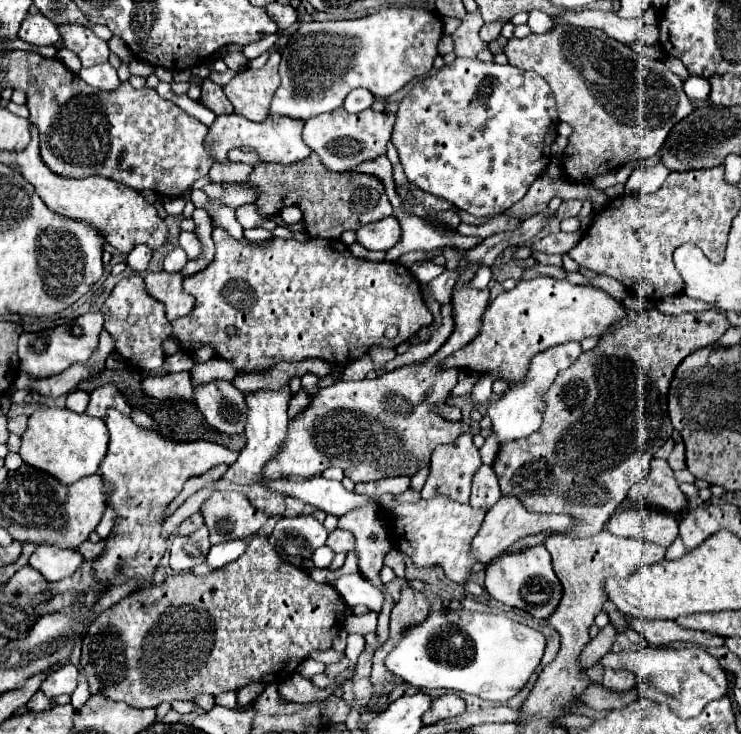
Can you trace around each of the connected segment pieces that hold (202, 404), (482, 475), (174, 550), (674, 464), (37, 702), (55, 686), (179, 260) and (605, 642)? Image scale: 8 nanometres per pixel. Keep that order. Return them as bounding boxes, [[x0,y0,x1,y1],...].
[[194,380,246,434],[470,466,500,512],[170,526,210,572],[668,442,686,470],[26,690,52,712],[40,666,78,698],[164,246,186,272],[580,622,616,668]]

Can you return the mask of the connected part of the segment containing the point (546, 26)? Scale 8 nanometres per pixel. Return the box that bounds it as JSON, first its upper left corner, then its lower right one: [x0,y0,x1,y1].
[528,12,554,34]

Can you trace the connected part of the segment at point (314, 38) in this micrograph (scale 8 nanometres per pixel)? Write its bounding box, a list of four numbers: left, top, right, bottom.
[270,6,444,120]

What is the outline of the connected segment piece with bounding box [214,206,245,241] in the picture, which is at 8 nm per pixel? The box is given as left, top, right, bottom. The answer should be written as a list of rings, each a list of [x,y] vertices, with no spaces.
[[[220,206],[220,208],[216,210],[214,218],[216,218],[216,222],[218,222],[224,230],[228,230],[236,240],[245,241],[244,236],[242,236],[242,226],[240,226],[238,220],[234,218],[234,210],[232,210],[232,208]]]

